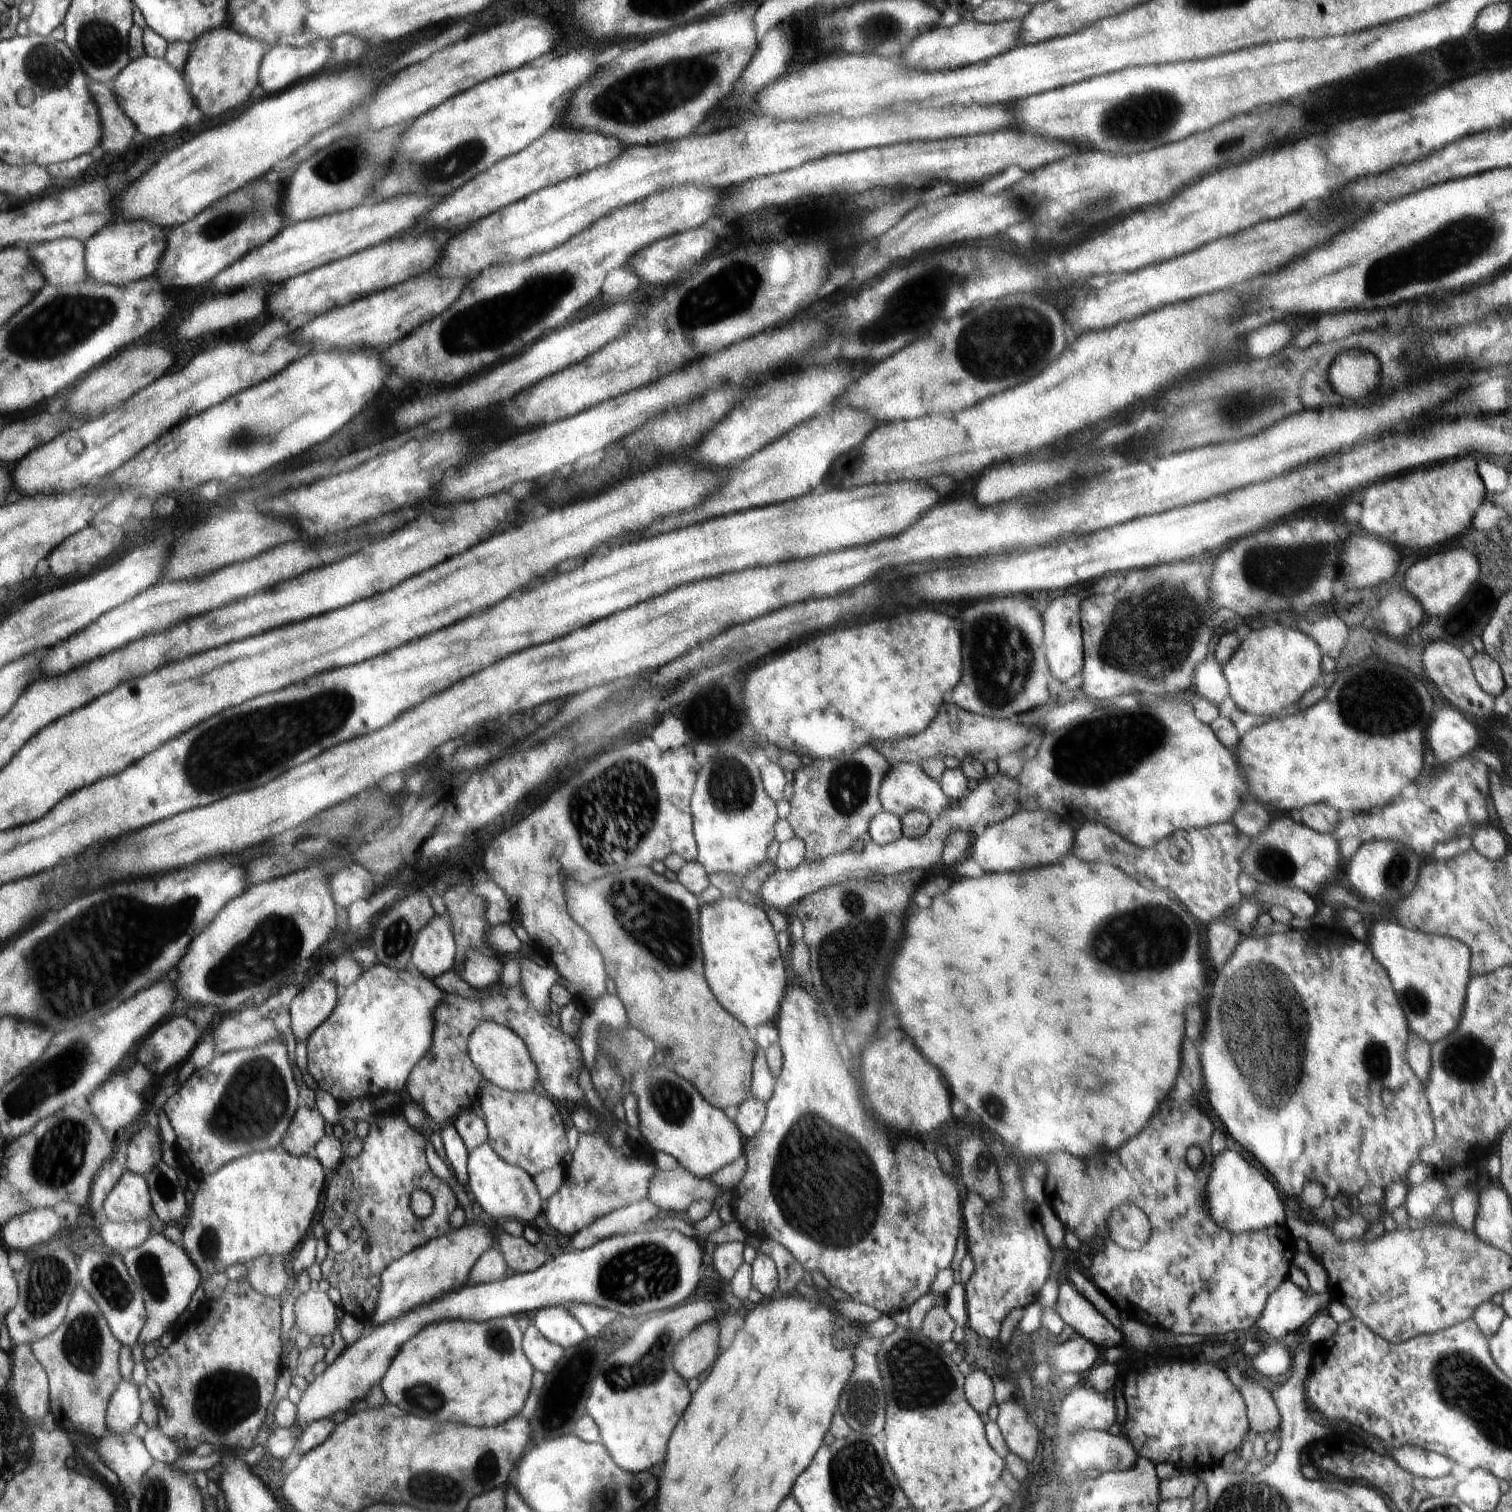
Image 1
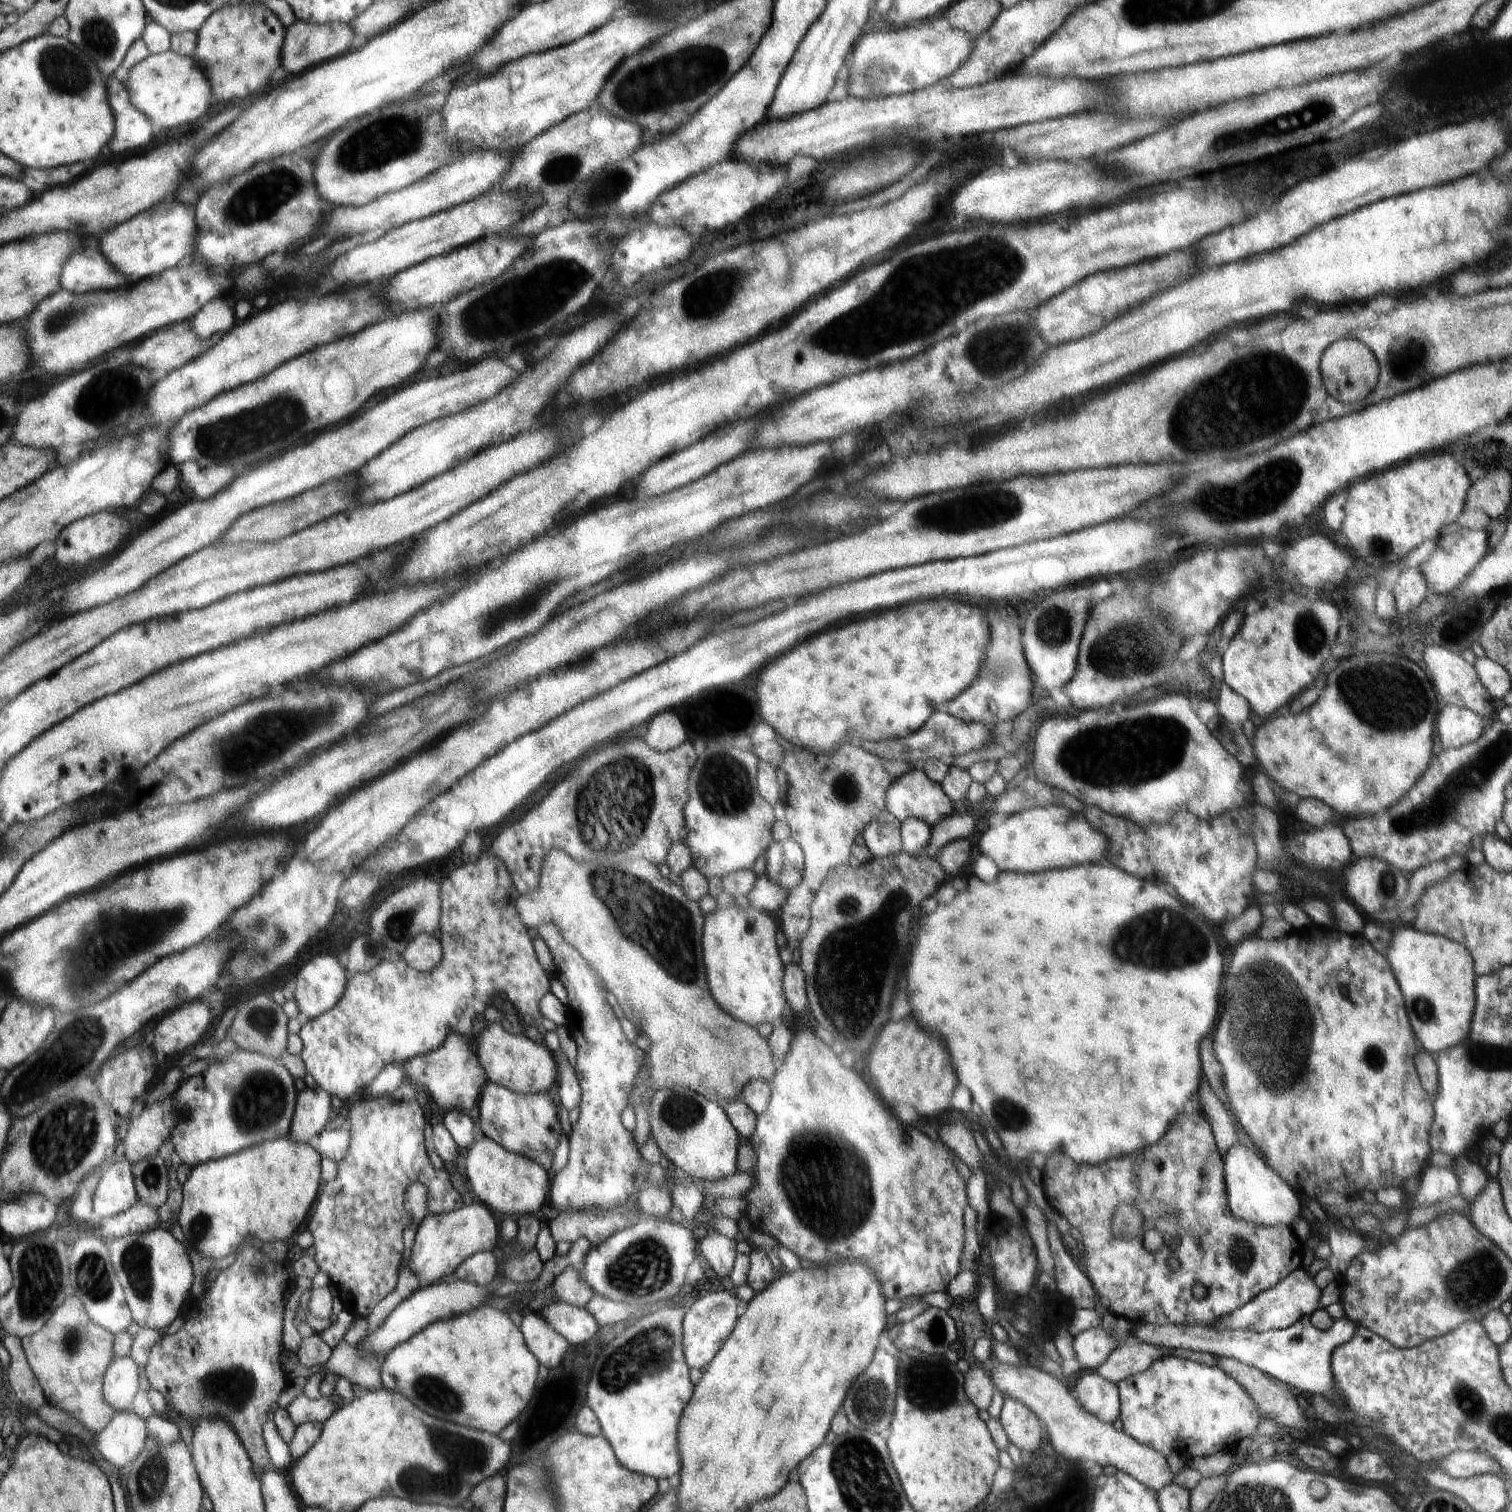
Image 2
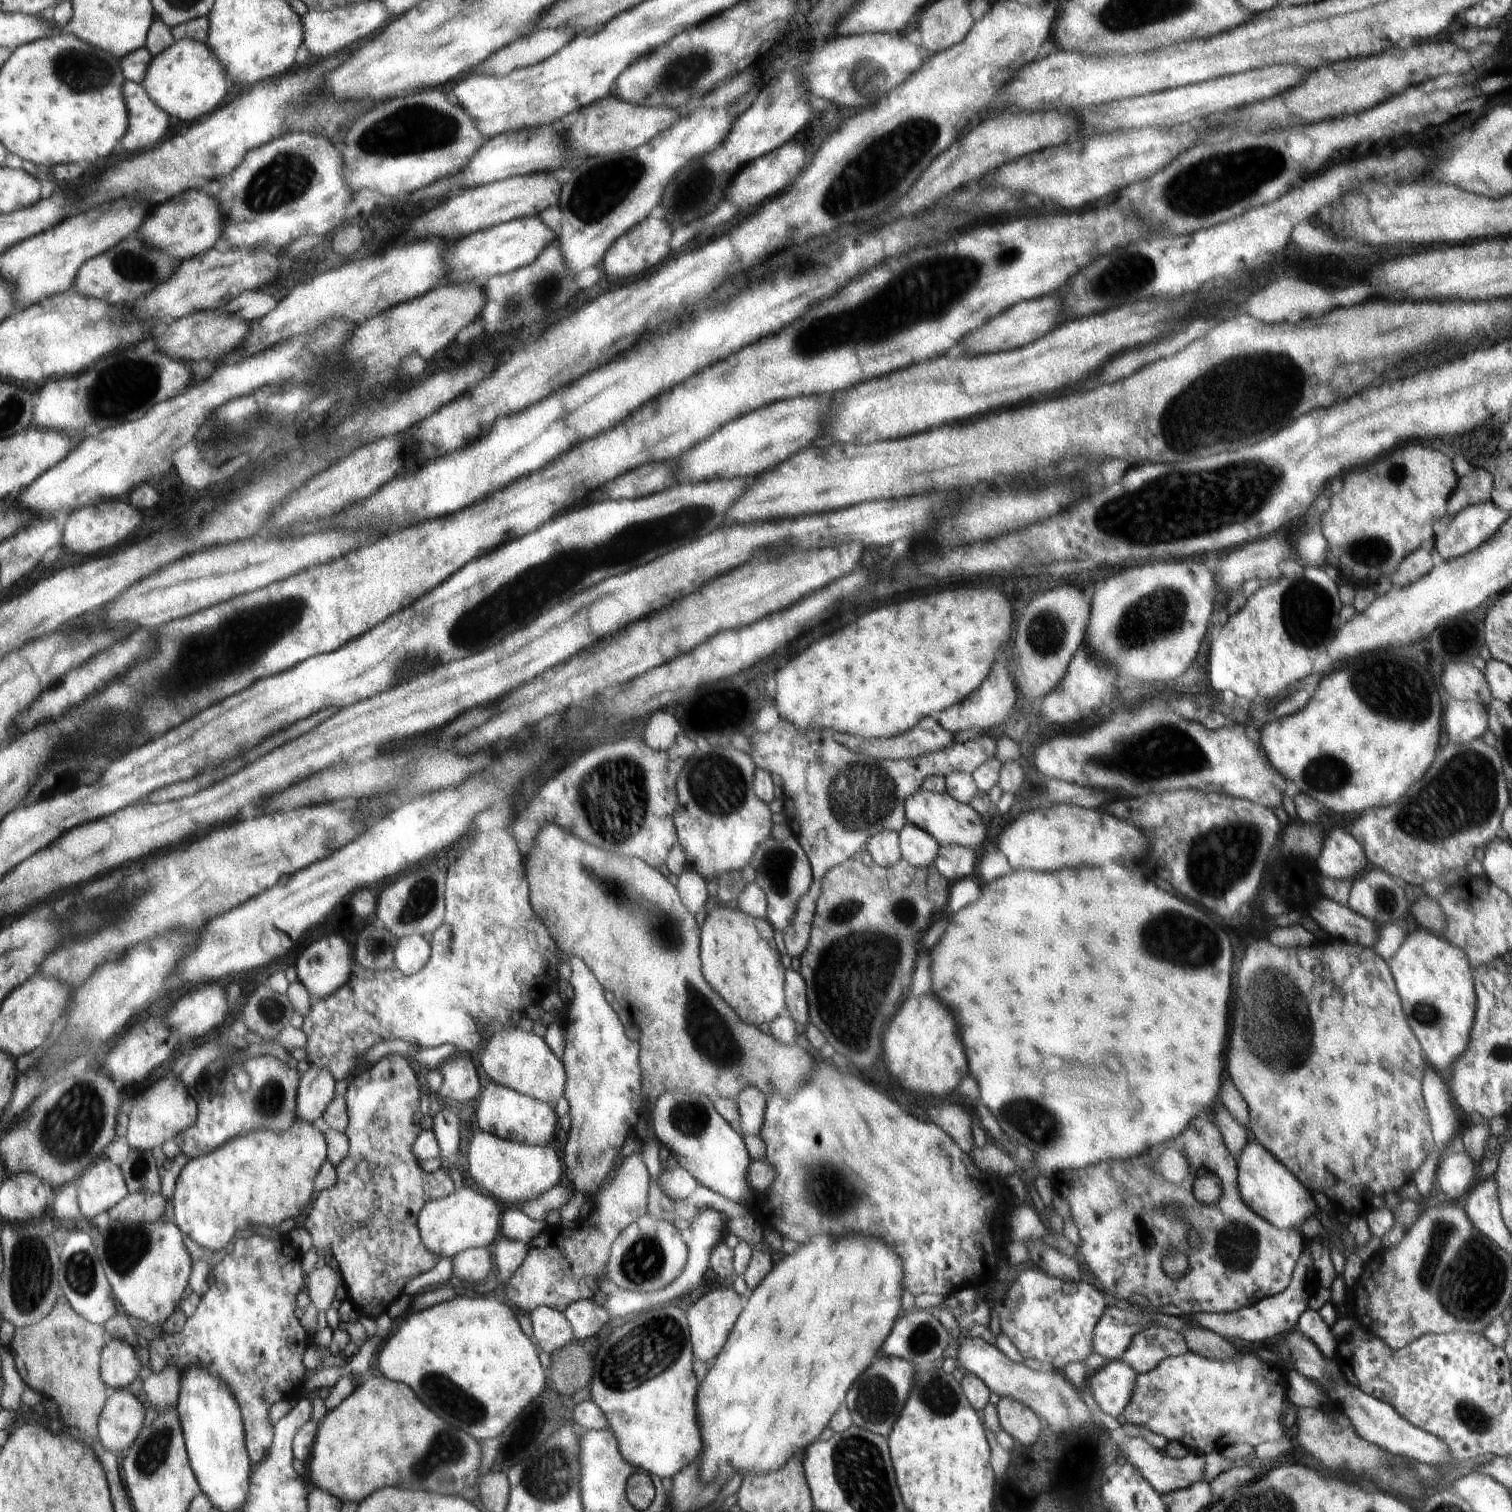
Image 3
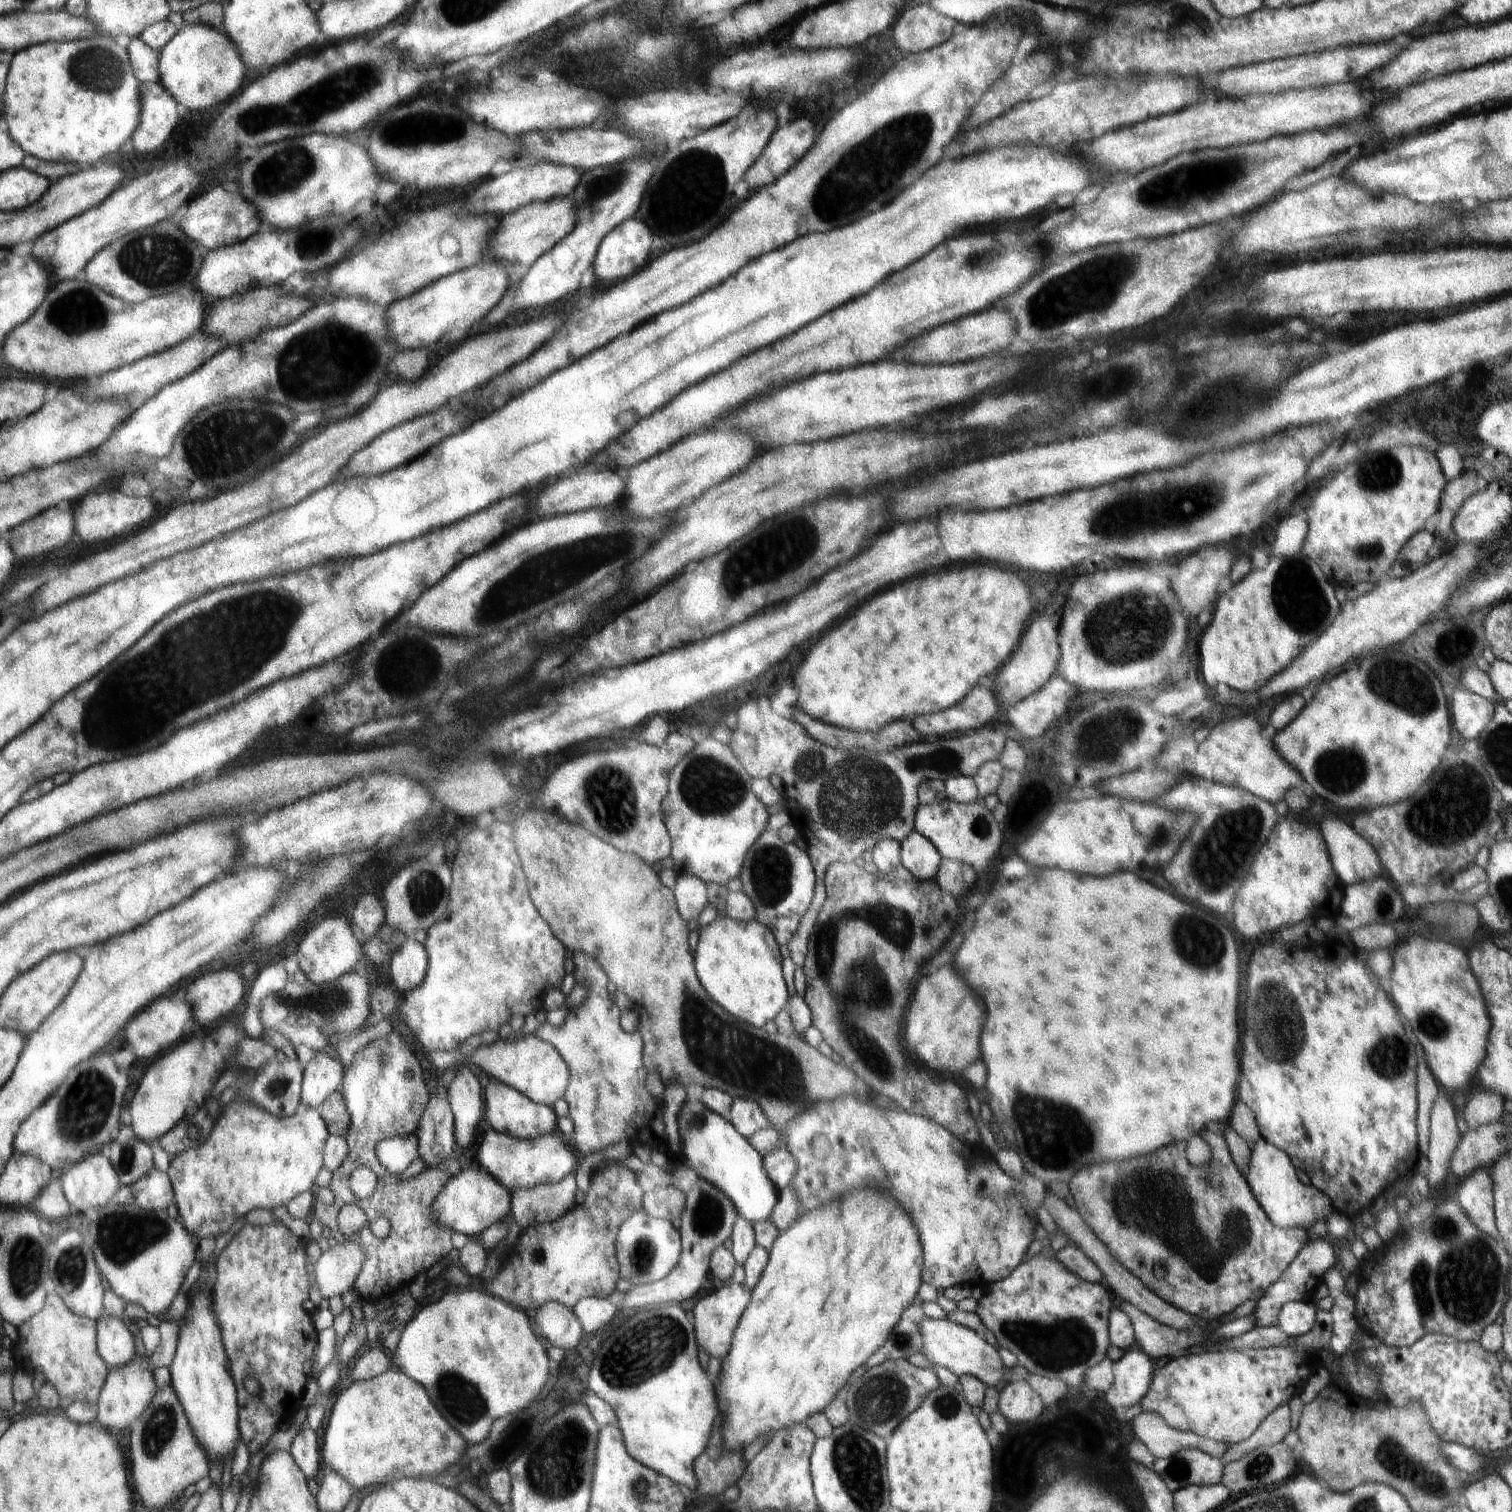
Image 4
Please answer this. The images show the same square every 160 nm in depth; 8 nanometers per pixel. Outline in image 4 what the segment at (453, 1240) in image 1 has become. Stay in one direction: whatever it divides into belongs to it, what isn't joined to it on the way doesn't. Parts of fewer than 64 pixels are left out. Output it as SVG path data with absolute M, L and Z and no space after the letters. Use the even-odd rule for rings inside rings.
M484 1168L456 1170L446 1186L440 1191L431 1206L431 1215L446 1231L466 1234L470 1238L480 1236L491 1224L502 1220L510 1212L510 1194L508 1189Z

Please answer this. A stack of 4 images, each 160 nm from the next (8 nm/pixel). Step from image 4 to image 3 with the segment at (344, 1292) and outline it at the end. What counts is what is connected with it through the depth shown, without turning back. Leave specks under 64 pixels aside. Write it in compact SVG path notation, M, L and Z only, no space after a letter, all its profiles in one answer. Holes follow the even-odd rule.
M330 1265L308 1273L309 1300L318 1312L327 1311L334 1299L342 1296L343 1289L341 1272L332 1270Z

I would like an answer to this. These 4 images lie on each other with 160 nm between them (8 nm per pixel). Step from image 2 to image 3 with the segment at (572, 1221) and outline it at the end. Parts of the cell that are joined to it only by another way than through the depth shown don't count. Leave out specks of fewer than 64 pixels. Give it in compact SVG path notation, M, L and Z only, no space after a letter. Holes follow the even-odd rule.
M509 1206L502 1216L502 1234L508 1240L529 1242L541 1235L550 1225L544 1219L528 1218L518 1206Z

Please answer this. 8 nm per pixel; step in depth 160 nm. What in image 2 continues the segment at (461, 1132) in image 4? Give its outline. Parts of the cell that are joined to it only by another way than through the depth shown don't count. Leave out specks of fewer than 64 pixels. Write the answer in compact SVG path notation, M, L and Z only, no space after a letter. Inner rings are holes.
M448 1033L446 1042L431 1053L411 1058L408 1066L403 1066L409 1082L421 1091L426 1092L440 1108L456 1108L468 1110L478 1102L480 1090L486 1084L484 1066L480 1066L479 1058L474 1054L476 1042L460 1033Z

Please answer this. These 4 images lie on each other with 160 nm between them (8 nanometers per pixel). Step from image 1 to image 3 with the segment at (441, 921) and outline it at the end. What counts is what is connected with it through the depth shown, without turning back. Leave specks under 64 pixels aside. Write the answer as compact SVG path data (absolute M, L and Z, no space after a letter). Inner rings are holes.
M410 935L397 939L394 949L395 967L404 974L418 973L431 958L431 943L423 935Z

